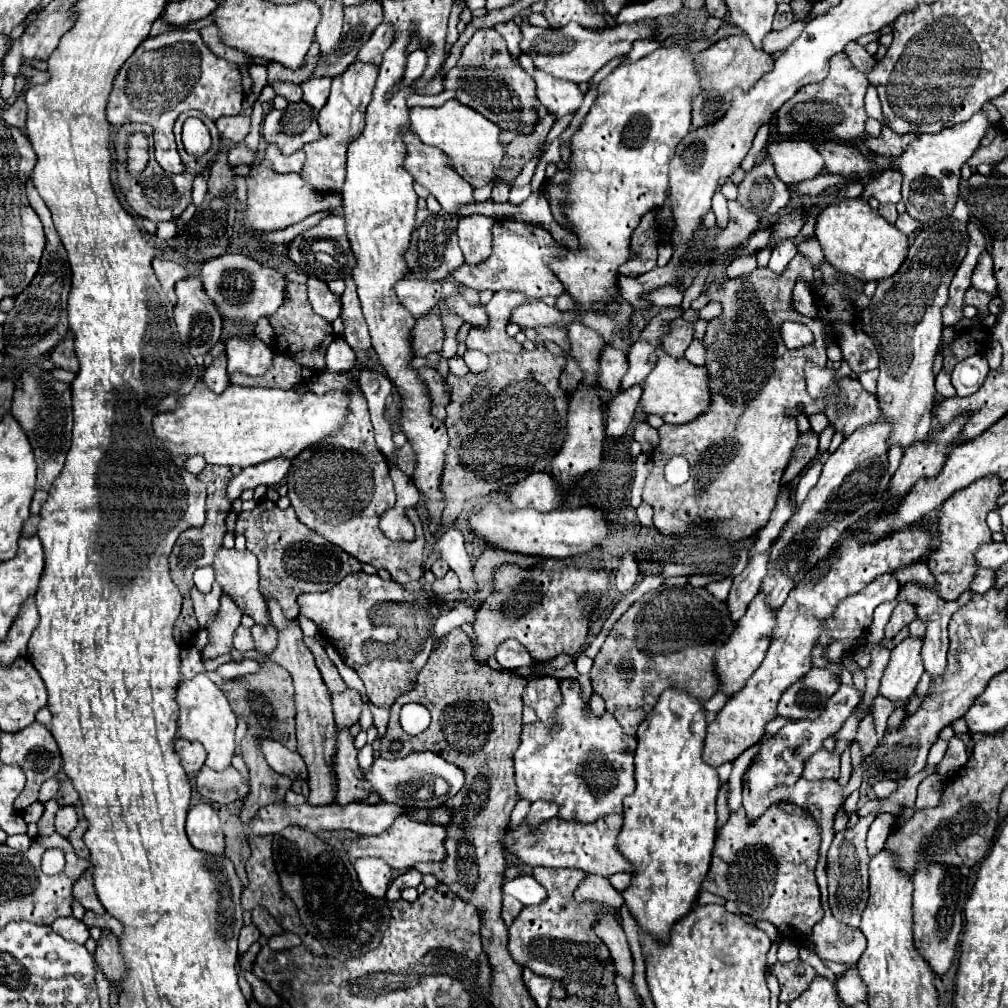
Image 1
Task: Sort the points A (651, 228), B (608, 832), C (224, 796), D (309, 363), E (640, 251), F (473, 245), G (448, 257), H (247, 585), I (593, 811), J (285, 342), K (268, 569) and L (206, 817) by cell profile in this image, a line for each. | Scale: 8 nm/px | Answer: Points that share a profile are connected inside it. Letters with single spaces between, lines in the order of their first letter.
A E
B
C
D J
F
G
H
I
K
L

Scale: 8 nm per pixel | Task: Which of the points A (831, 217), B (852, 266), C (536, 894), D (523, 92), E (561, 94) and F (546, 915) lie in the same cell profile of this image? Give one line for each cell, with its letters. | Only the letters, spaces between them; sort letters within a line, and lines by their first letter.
A B
C
D
E
F

